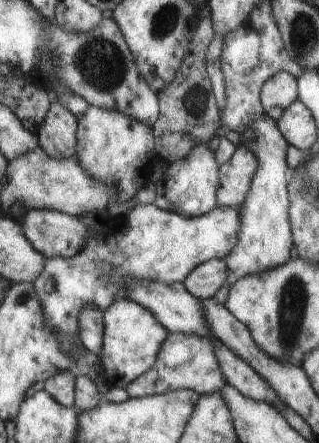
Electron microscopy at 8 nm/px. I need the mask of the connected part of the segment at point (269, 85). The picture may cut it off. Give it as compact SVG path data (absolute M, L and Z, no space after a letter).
M277 73L261 89L261 105L265 109L265 115L273 117L275 121L279 121L283 111L297 99L297 79L291 73Z

